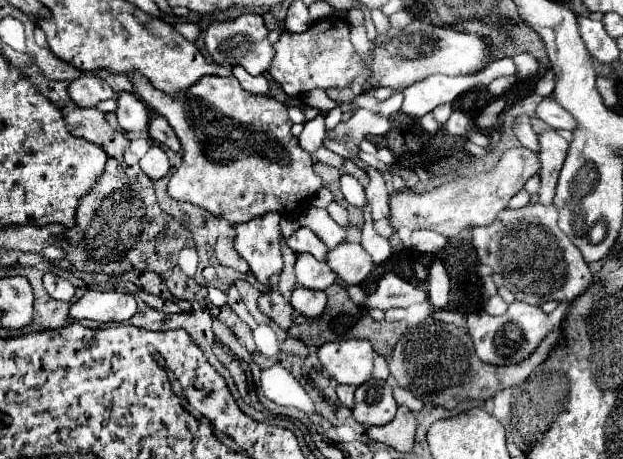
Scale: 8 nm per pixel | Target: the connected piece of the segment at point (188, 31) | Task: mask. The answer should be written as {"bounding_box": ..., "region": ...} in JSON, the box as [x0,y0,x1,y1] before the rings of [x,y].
{"bounding_box":[174,23,200,41],"region":[[[184,23],[184,25],[174,25],[188,41],[196,41],[198,35],[200,35],[200,27],[194,25],[194,23]]]}

